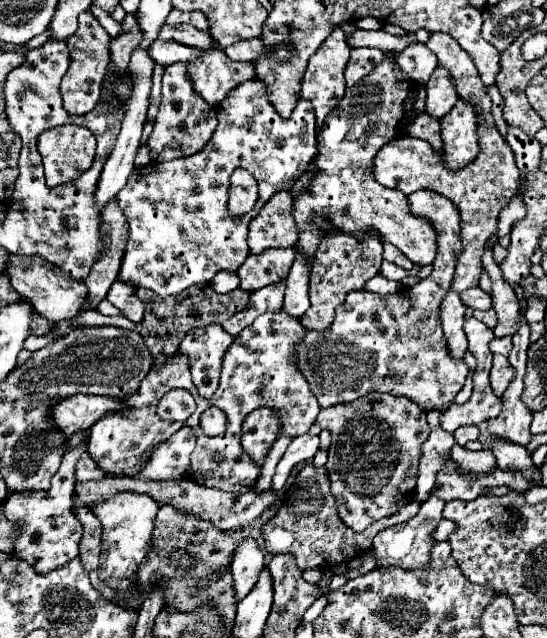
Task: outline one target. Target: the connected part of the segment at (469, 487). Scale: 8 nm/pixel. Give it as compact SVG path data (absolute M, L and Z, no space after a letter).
M453 460L445 464L445 468L439 470L435 488L439 490L439 498L445 502L451 502L455 498L459 500L473 500L483 494L483 488L489 486L511 486L515 492L523 492L529 488L529 480L525 480L519 472L509 474L503 470L495 470L493 474L481 474L481 476L471 476L471 474L459 474L457 466Z

